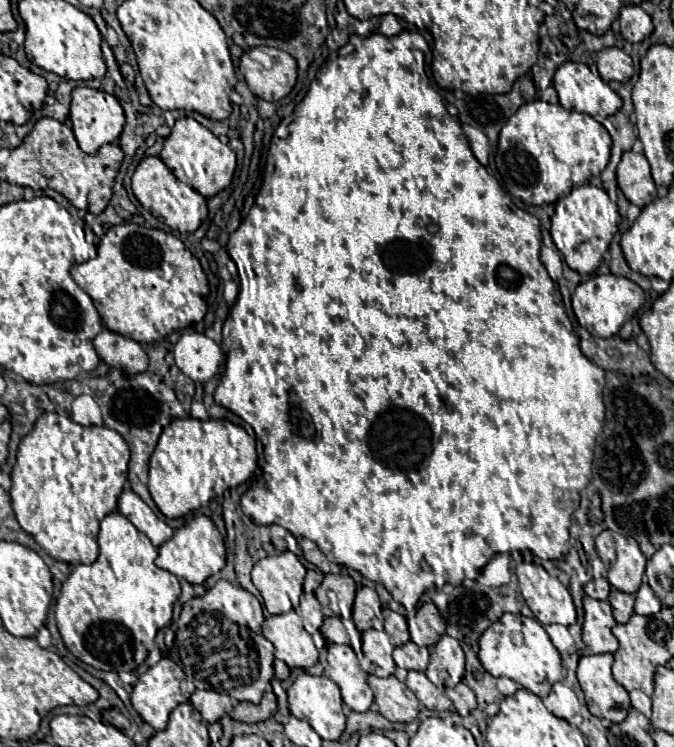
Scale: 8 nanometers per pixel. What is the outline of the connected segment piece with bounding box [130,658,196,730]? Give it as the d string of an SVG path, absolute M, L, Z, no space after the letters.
M162 658L156 666L148 668L140 678L138 678L138 684L134 686L132 694L130 694L130 700L132 700L132 706L134 710L142 716L144 722L148 722L154 730L164 730L166 724L168 724L168 716L170 712L182 704L182 702L188 702L192 692L194 692L194 684L186 680L186 674L180 670L180 666L170 660L170 658Z

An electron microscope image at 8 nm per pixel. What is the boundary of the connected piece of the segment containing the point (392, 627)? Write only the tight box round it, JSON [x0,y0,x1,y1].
[384,610,410,646]

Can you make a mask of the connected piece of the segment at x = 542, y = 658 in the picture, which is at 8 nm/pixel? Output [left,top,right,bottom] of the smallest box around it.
[478,614,564,698]

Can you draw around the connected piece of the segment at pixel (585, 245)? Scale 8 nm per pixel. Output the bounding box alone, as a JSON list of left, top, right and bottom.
[550,186,620,276]

